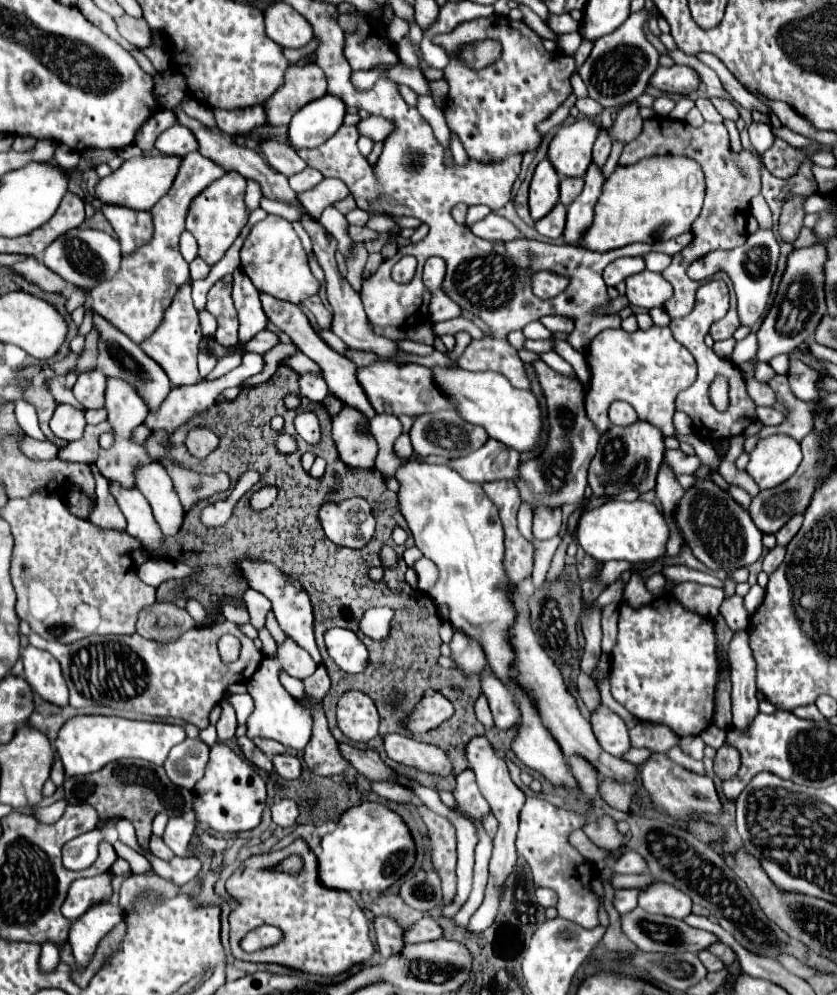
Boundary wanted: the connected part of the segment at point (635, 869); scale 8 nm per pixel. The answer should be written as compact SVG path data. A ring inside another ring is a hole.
M626 851L616 863L614 873L644 873L648 865L644 863L644 857L636 851Z

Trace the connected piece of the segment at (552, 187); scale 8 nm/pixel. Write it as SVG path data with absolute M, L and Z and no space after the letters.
M548 159L540 161L530 183L530 217L534 221L548 215L558 203L558 173Z

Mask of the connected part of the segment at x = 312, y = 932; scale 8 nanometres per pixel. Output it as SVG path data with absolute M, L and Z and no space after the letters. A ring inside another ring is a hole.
M296 839L294 843L290 843L288 847L280 849L280 851L272 851L272 853L262 853L262 855L252 855L248 857L234 873L232 877L226 881L226 891L228 895L238 903L236 909L232 909L228 923L230 923L230 951L234 955L234 959L240 961L250 961L250 963L276 963L276 965L284 965L302 973L310 973L310 975L324 975L324 977L336 977L344 971L348 971L350 967L364 963L368 959L372 959L374 948L370 943L369 924L364 911L360 909L360 905L356 903L354 895L342 889L328 889L322 885L320 877L318 877L318 859L314 855L314 851L306 845L306 841ZM292 853L302 853L304 855L304 869L300 871L300 875L280 875L278 871L270 871L270 865L280 863L284 857L292 855ZM258 925L276 925L284 931L284 939L278 945L266 947L258 953L246 955L240 949L240 939L252 931Z

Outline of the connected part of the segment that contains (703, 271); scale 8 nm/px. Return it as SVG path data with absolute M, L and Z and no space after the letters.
M758 229L754 235L748 237L748 241L736 249L730 251L712 251L704 255L702 259L696 259L688 267L688 276L696 281L708 279L716 271L724 271L736 289L738 297L738 317L740 323L746 327L752 327L756 321L760 321L768 309L770 303L770 293L772 293L772 277L776 273L776 263L780 257L780 245L774 237L772 231Z

